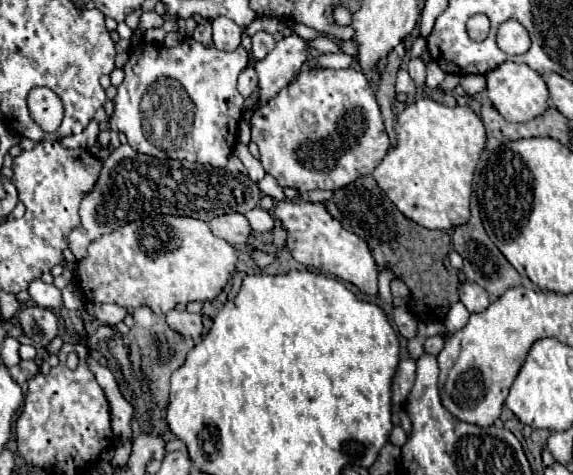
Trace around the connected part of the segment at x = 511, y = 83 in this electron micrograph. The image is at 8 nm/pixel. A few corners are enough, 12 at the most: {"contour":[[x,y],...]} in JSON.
{"contour":[[505,60],[485,74],[507,122],[533,120],[549,90],[527,64]]}

